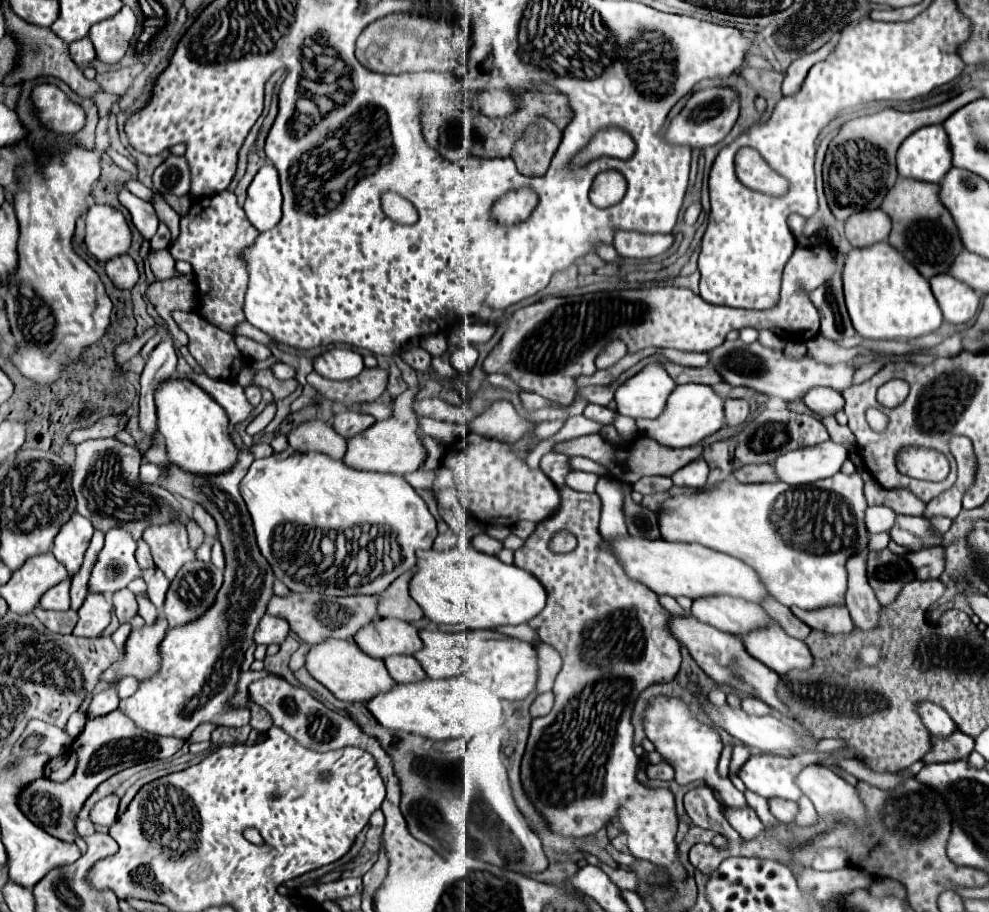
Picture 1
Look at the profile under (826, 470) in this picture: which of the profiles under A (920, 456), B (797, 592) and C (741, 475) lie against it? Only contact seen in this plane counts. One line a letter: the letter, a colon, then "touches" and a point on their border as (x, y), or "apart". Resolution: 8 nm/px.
A: apart
B: touches (807, 483)
C: touches (775, 472)

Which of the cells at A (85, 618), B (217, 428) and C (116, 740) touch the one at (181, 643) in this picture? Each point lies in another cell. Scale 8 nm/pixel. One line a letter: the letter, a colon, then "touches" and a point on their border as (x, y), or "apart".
A: apart
B: touches (207, 474)
C: touches (147, 730)

